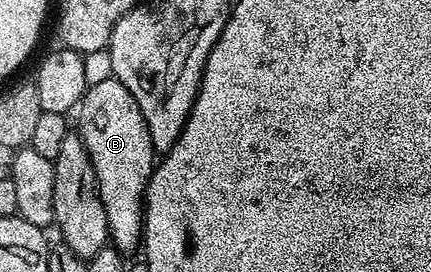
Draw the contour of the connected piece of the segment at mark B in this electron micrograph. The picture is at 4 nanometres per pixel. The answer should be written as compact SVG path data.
M112 76L88 87L79 103L81 130L79 137L84 145L91 178L97 181L95 194L105 213L109 237L118 251L133 250L143 242L143 199L145 185L153 174L155 151L147 132L139 104L127 92L125 85Z

